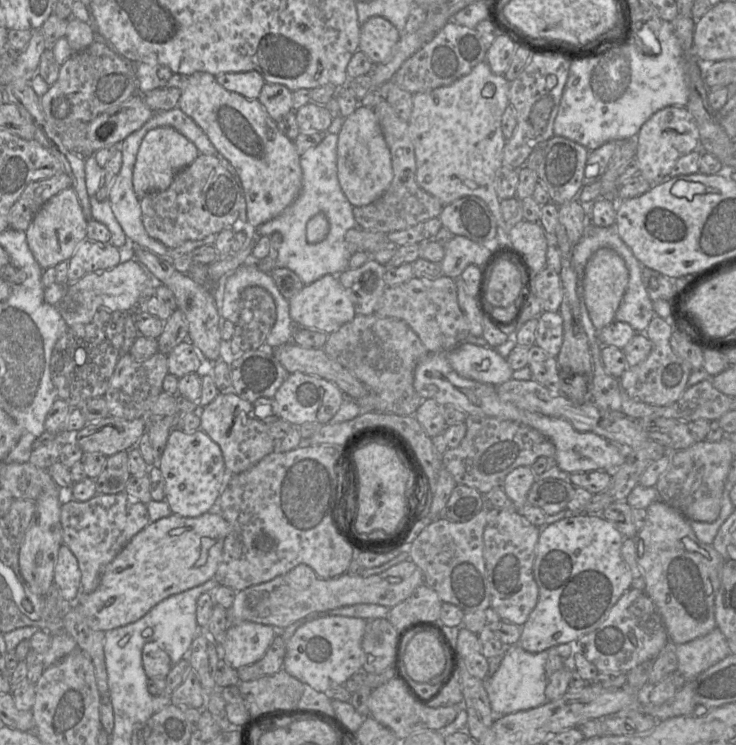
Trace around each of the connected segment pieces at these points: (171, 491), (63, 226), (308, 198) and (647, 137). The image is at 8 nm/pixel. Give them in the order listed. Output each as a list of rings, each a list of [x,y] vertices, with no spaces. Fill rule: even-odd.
[[[171,430],[166,447],[158,461],[165,481],[165,501],[173,514],[195,518],[209,511],[216,499],[226,470],[219,445],[203,430],[184,432]]]
[[[70,187],[46,201],[25,230],[26,240],[35,260],[42,269],[68,261],[78,245],[86,239],[86,218],[75,190]]]
[[[326,132],[325,138],[319,145],[300,156],[302,188],[298,197],[278,216],[256,227],[257,234],[261,236],[270,236],[274,232],[282,235],[282,243],[276,257],[277,267],[292,270],[305,285],[327,274],[338,276],[350,269],[350,258],[359,251],[356,245],[345,240],[345,233],[349,229],[360,227],[353,215],[354,206],[343,193],[338,180],[337,144],[338,136]],[[318,213],[323,213],[327,217],[330,229],[323,241],[311,244],[306,238],[306,225]]]
[[[668,106],[654,113],[636,135],[636,154],[639,173],[651,185],[659,184],[670,175],[679,158],[694,151],[700,135],[692,114],[686,107]]]

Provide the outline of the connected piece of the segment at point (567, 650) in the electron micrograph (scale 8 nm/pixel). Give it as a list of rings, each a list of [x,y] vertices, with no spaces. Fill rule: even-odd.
[[[575,643],[560,644],[542,652],[531,653],[519,644],[507,647],[503,660],[497,671],[484,680],[484,685],[493,712],[493,721],[517,711],[528,710],[547,702],[545,688],[548,678],[545,674],[545,664],[549,654],[558,654],[566,662],[570,662],[575,653]]]

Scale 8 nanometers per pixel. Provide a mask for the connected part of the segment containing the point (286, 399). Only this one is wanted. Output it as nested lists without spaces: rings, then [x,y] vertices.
[[[294,372],[288,374],[273,399],[278,406],[278,417],[299,427],[305,422],[329,423],[339,410],[344,396],[344,393],[336,385],[323,378]]]

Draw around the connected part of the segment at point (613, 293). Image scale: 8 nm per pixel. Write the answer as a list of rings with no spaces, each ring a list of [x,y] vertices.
[[[610,248],[597,250],[588,260],[583,279],[583,298],[590,319],[599,331],[615,321],[615,314],[625,294],[629,272],[621,256]]]

